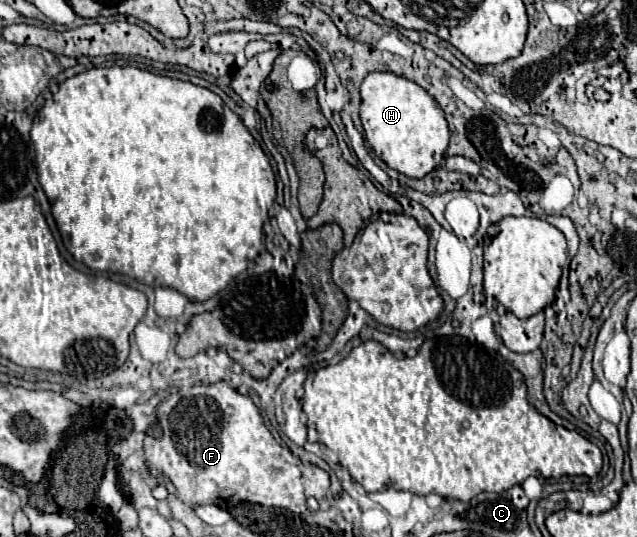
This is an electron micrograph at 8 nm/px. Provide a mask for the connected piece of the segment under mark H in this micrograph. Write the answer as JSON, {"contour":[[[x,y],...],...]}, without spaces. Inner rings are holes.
{"contour":[[[369,73],[361,83],[361,123],[373,153],[391,169],[421,179],[445,161],[449,129],[443,109],[417,83],[395,73]]]}

